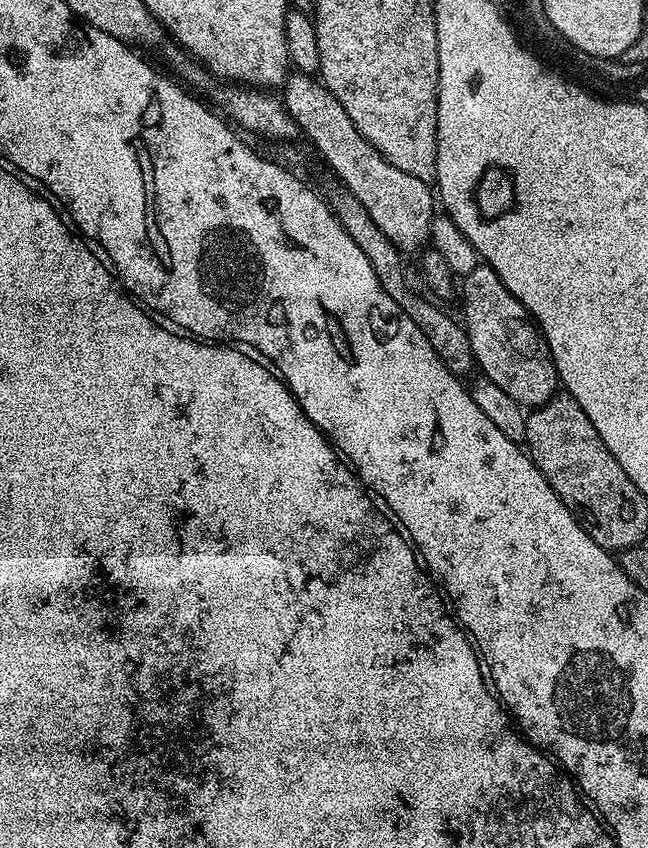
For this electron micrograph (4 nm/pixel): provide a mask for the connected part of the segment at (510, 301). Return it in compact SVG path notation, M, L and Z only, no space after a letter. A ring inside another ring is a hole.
M481 262L462 278L462 300L463 296L462 323L474 350L476 368L484 371L481 372L483 379L506 390L506 394L510 394L510 398L525 410L541 408L551 396L557 395L556 363L544 335L522 302L506 290L502 278L498 278L488 264Z

